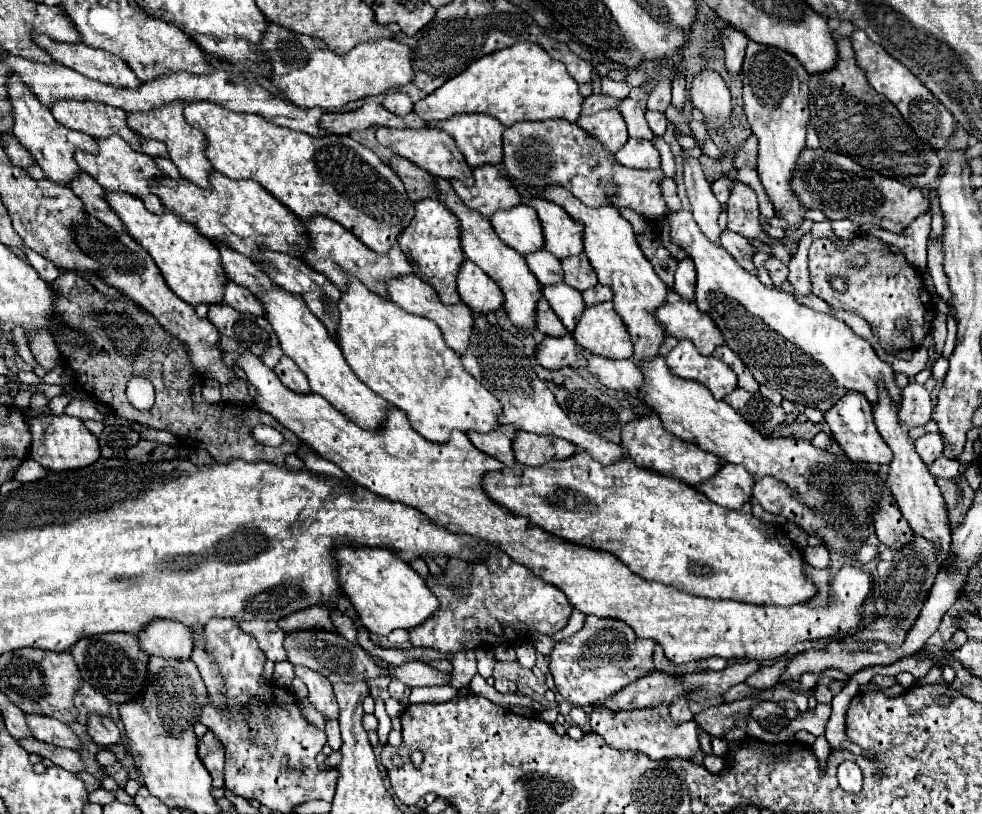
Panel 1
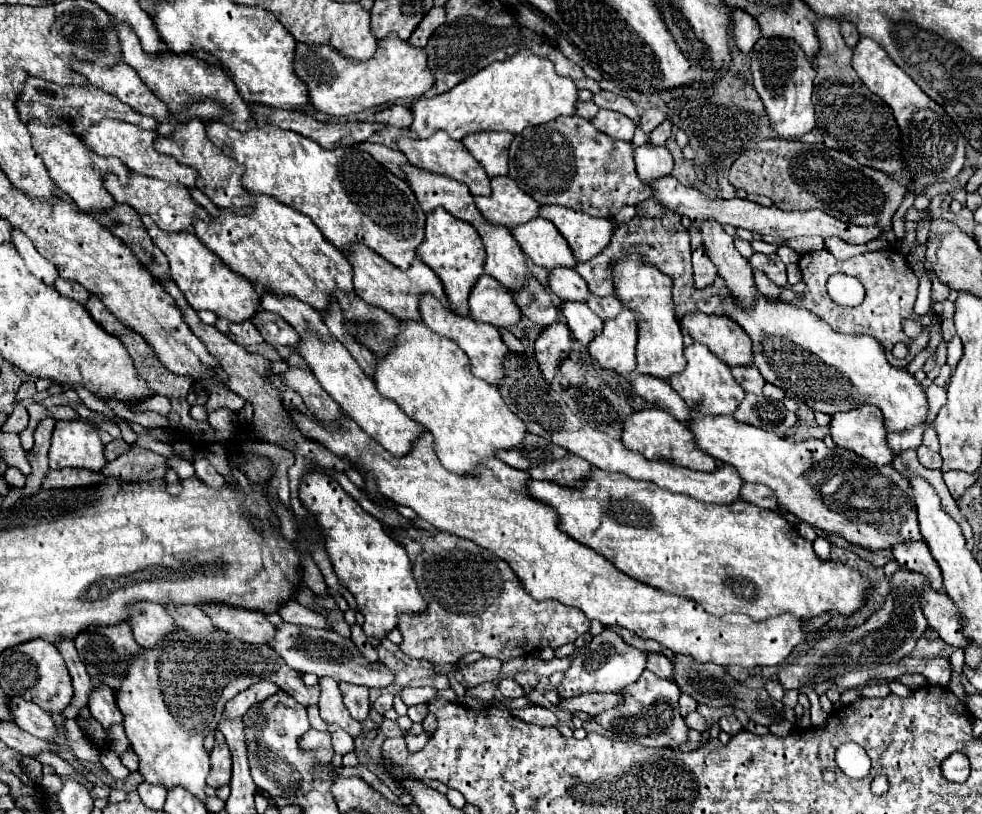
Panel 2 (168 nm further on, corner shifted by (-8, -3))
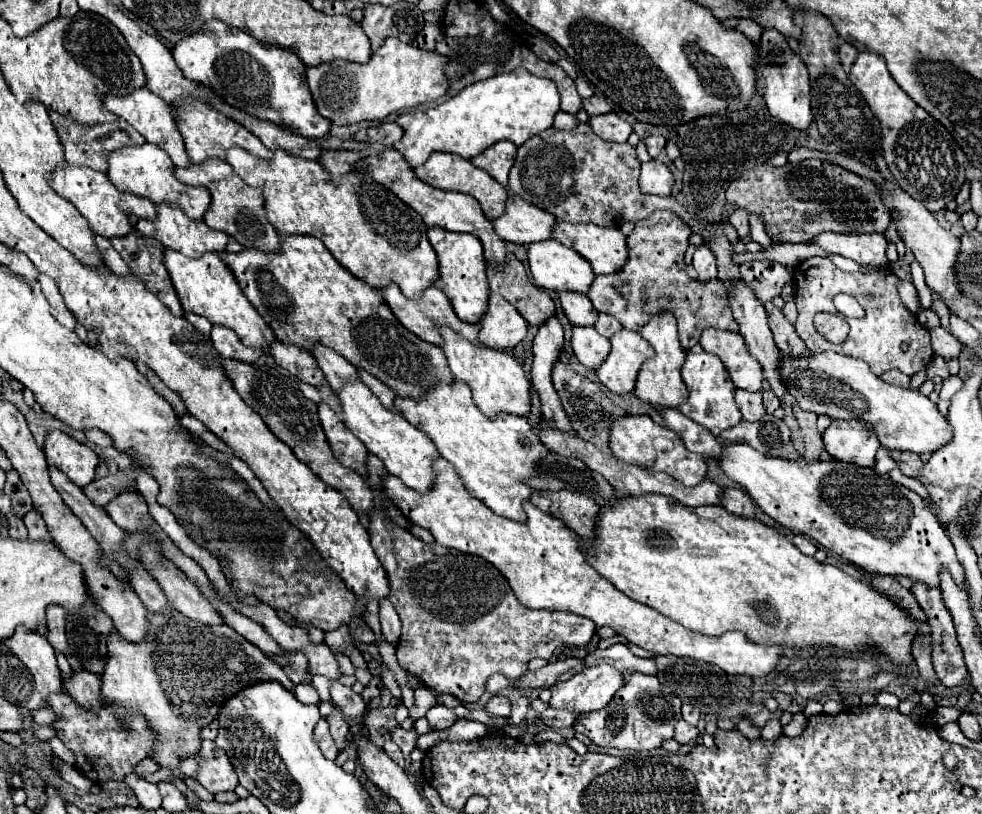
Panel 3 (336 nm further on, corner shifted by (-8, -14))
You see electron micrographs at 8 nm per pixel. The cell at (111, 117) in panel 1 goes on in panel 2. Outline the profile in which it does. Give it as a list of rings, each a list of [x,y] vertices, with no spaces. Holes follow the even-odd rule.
[[[101,119],[99,123],[91,125],[81,137],[81,141],[93,149],[95,153],[99,155],[113,155],[113,157],[119,157],[129,169],[137,171],[137,173],[145,173],[145,175],[151,175],[151,177],[157,177],[157,179],[163,179],[163,181],[171,181],[171,183],[181,183],[185,187],[193,187],[195,185],[195,169],[189,167],[189,165],[183,165],[181,161],[177,161],[175,157],[171,155],[161,155],[153,149],[153,139],[155,139],[155,131],[145,131],[133,123],[125,123],[121,119]]]

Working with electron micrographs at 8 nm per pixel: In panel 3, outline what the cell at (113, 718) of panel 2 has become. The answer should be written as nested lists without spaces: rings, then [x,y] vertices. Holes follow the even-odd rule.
[[[75,670],[69,678],[61,678],[63,688],[71,698],[87,708],[87,710],[97,710],[99,696],[101,696],[101,678],[97,674],[91,674],[87,670]]]

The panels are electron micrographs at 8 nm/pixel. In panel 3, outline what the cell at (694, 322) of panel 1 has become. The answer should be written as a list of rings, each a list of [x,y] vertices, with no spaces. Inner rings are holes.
[[[707,328],[701,334],[699,344],[703,350],[719,356],[729,370],[729,376],[735,384],[735,388],[759,392],[763,382],[763,370],[759,370],[759,362],[751,358],[747,352],[747,346],[743,342],[743,336],[729,330],[717,330]]]

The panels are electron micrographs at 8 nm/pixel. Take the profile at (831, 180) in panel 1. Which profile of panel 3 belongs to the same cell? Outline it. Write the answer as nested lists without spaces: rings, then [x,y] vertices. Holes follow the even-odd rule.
[[[803,160],[781,168],[759,164],[731,182],[727,188],[727,202],[761,216],[767,234],[789,244],[811,244],[821,232],[885,232],[891,222],[891,214],[883,206],[873,182],[827,160]]]

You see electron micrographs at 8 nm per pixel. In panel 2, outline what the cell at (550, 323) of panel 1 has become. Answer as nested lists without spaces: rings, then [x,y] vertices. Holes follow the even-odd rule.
[[[535,277],[527,279],[527,285],[523,287],[523,291],[515,297],[521,313],[531,319],[533,323],[537,323],[539,327],[549,327],[551,323],[559,321],[559,309],[553,305],[549,293],[545,291],[545,287],[541,283],[537,283]]]

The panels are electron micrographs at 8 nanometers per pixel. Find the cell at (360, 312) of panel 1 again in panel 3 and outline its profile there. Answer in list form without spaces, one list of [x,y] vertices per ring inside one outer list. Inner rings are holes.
[[[455,380],[455,384],[437,386],[421,400],[397,396],[395,406],[409,424],[423,430],[433,440],[445,460],[455,464],[457,474],[475,498],[483,500],[499,516],[525,522],[523,502],[535,492],[525,480],[539,474],[537,462],[549,454],[527,418],[511,414],[503,414],[497,420],[487,418],[473,404],[469,386],[459,380]]]

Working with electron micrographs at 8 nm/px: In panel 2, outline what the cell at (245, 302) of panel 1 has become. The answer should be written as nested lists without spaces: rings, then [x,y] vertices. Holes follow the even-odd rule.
[[[257,311],[251,321],[259,327],[263,339],[269,345],[293,345],[295,347],[297,341],[299,341],[297,331],[283,317],[279,317],[277,313]]]

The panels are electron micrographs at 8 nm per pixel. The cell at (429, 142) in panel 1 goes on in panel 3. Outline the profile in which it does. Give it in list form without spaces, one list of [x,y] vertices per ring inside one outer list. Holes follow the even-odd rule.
[[[435,152],[423,166],[415,168],[415,174],[435,186],[435,188],[443,188],[443,190],[455,190],[455,192],[463,192],[463,194],[471,194],[483,208],[485,216],[489,220],[499,218],[505,212],[505,202],[507,202],[507,194],[509,190],[505,186],[501,186],[497,180],[493,180],[487,172],[483,172],[481,168],[473,166],[469,160],[457,156],[457,154],[449,154],[449,152]]]

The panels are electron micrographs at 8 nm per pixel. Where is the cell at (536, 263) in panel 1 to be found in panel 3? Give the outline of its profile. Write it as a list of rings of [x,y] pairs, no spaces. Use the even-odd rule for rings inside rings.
[[[561,292],[559,294],[563,312],[567,320],[575,326],[595,326],[599,312],[593,308],[591,300],[585,294],[575,294],[575,292]]]

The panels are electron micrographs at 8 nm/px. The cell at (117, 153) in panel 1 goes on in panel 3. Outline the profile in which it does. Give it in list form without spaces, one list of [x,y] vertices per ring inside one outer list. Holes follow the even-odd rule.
[[[159,204],[157,206],[157,220],[141,220],[141,218],[131,218],[133,226],[137,228],[137,232],[141,232],[143,236],[151,236],[151,238],[157,238],[163,246],[167,246],[169,250],[175,250],[175,252],[181,252],[189,258],[199,258],[203,256],[205,252],[223,252],[229,244],[229,236],[223,234],[223,232],[217,232],[217,230],[211,230],[207,224],[203,222],[193,222],[189,220],[181,210],[177,210],[177,206],[165,206],[165,204]]]

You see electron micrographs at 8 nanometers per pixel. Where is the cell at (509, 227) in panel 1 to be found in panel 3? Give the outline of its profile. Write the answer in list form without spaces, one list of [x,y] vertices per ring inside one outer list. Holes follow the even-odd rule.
[[[547,240],[547,242],[537,242],[531,244],[527,248],[529,252],[529,268],[531,268],[531,276],[535,280],[535,284],[539,288],[545,290],[553,290],[553,292],[579,292],[579,294],[587,294],[591,288],[591,282],[595,280],[595,272],[591,268],[591,264],[577,254],[575,250],[561,246],[555,240]]]

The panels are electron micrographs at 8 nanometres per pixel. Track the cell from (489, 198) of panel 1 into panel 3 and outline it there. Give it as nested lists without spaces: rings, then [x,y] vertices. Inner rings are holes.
[[[509,194],[505,214],[493,220],[493,226],[501,240],[529,246],[533,242],[549,240],[555,222],[557,218],[553,214]]]

